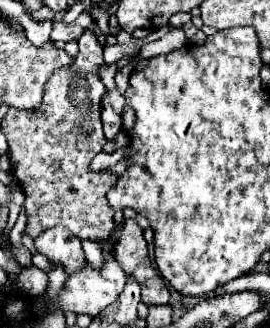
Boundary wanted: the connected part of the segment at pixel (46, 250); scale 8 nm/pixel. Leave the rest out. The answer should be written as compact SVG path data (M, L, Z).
M53 227L41 233L35 239L37 251L43 253L55 265L61 265L65 271L77 271L77 267L85 267L85 253L81 247L81 239L65 231L65 227Z

